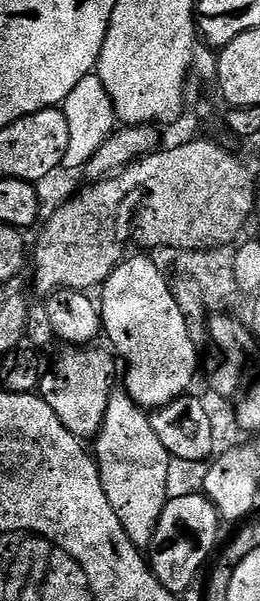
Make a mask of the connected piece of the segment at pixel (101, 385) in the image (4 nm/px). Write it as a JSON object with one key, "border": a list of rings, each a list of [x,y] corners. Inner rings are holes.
{"border":[[[98,344],[66,346],[59,349],[53,355],[54,363],[51,366],[49,363],[48,373],[43,377],[40,387],[40,396],[48,404],[48,408],[52,408],[52,412],[56,412],[56,416],[60,416],[60,424],[64,424],[64,428],[68,428],[68,432],[72,432],[72,436],[83,440],[97,439],[100,428],[104,424],[104,416],[108,412],[110,397],[116,389],[114,381],[117,378],[119,381],[120,378],[119,363],[116,361],[115,355],[109,349],[106,350],[101,350]]]}

